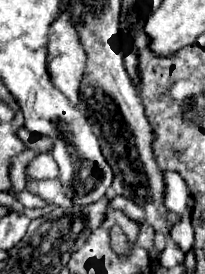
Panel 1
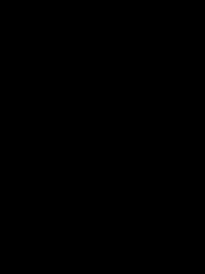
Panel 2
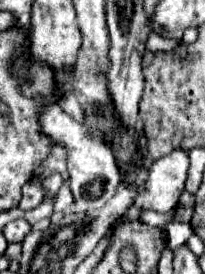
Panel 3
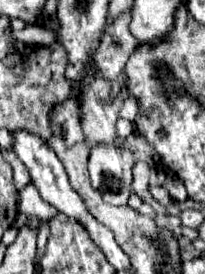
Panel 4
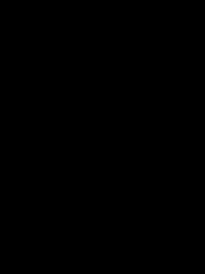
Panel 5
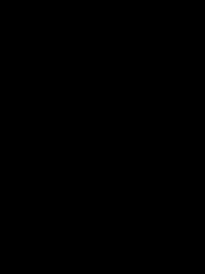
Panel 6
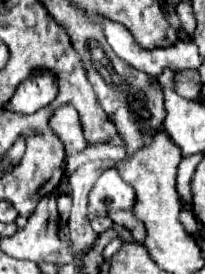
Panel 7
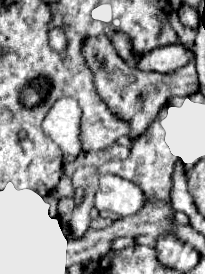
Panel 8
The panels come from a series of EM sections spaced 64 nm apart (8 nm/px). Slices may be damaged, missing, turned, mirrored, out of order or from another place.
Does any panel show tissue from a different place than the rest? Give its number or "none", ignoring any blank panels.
none

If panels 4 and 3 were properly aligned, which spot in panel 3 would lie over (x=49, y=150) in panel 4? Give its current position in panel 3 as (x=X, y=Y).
(x=158, y=159)

